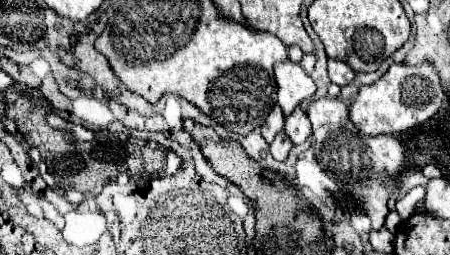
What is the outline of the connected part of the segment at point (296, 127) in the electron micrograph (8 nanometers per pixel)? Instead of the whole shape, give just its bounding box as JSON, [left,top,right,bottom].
[285,107,311,145]

